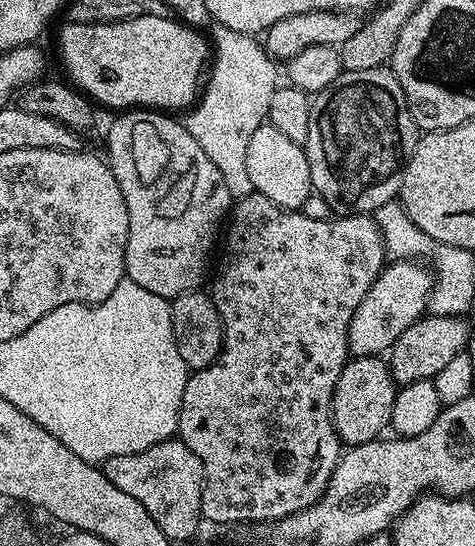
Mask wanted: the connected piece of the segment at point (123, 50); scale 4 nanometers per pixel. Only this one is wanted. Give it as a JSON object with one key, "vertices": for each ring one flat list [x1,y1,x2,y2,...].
{"vertices":[[172,16,167,19,159,19,158,17,136,17,135,19,127,19,126,21,100,21,94,25,74,21,72,23,65,23,65,26,62,27,61,34,57,37,57,49,61,52,61,65,65,68,66,73,64,76,68,78,80,92,92,98,94,102,102,101,103,104,110,105,111,108,117,109,113,111,125,111,130,107,148,107,153,111,173,111,169,109,181,109,184,105,189,107,194,104,195,98,199,93,199,86,203,81,201,72,204,71,205,73,207,69,207,59,205,63,205,56,207,56,207,58,210,56,211,49,207,44,206,38,201,38,197,33,200,32,198,32,196,28,186,25,174,19]]}

